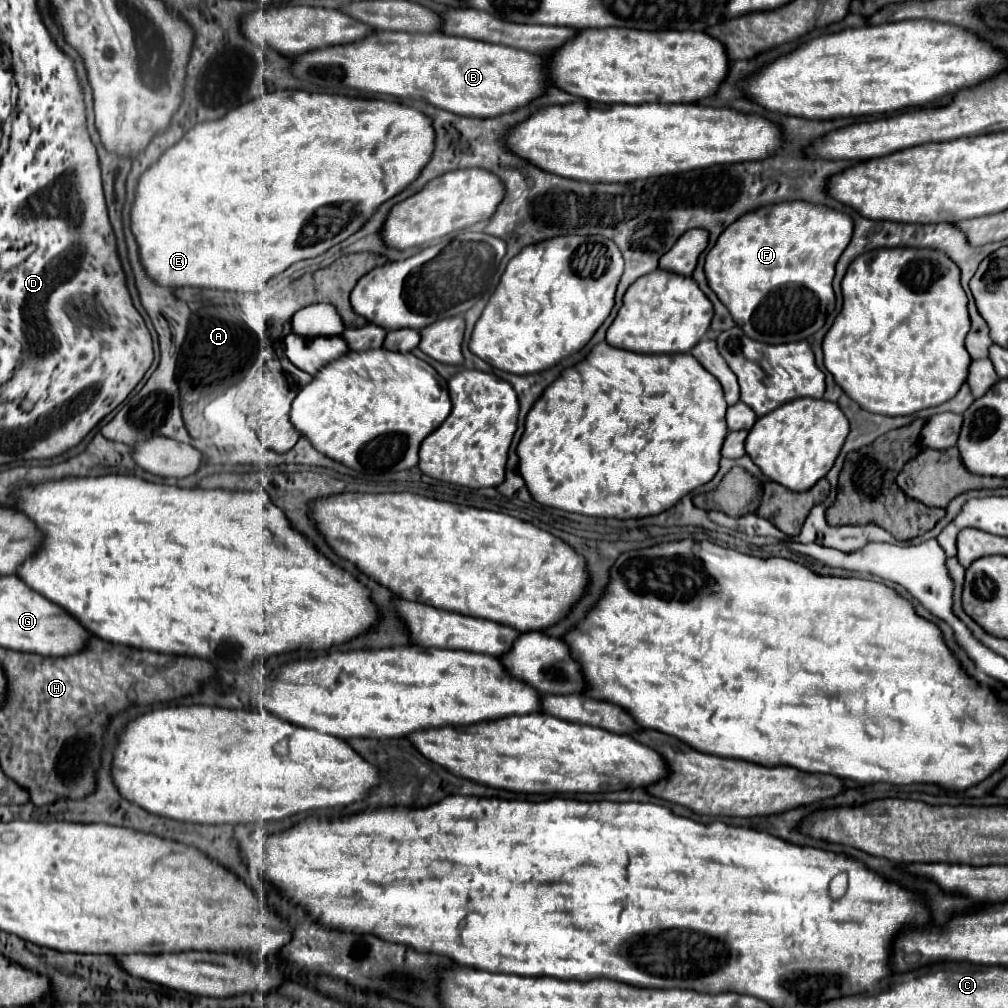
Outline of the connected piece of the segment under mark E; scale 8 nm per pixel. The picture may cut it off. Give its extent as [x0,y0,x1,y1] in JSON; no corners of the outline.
[132,89,434,293]

